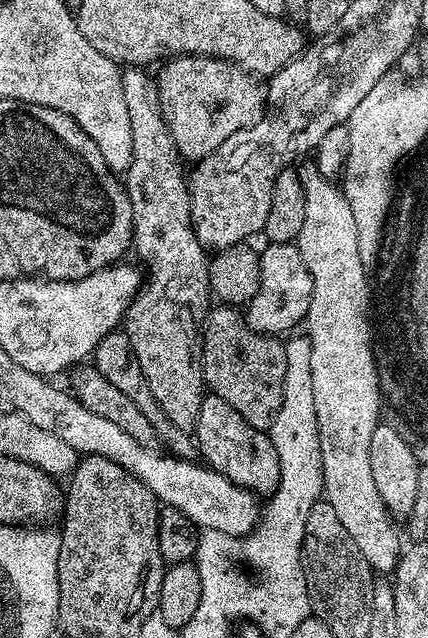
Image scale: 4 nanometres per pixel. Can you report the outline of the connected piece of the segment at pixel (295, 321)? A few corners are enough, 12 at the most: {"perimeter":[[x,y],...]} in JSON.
{"perimeter":[[298,243],[259,252],[247,325],[278,337],[304,323],[313,278]]}

